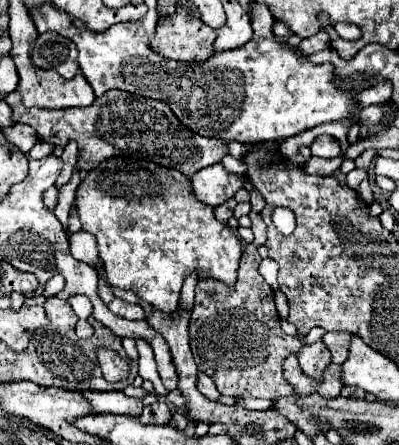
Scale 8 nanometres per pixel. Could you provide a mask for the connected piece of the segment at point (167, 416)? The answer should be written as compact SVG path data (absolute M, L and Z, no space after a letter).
M157 401L149 407L145 407L143 415L139 417L143 423L149 423L149 425L155 425L155 423L169 423L171 421L171 411L167 407L165 401Z

